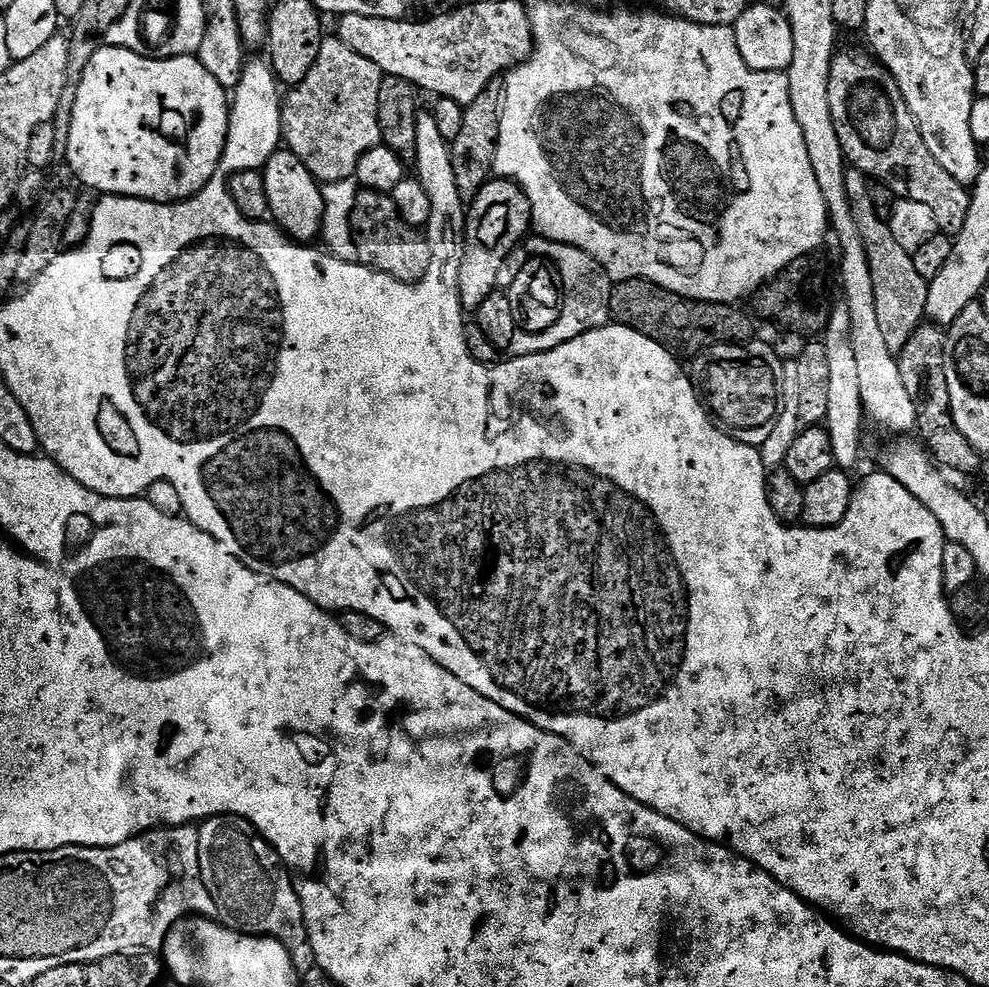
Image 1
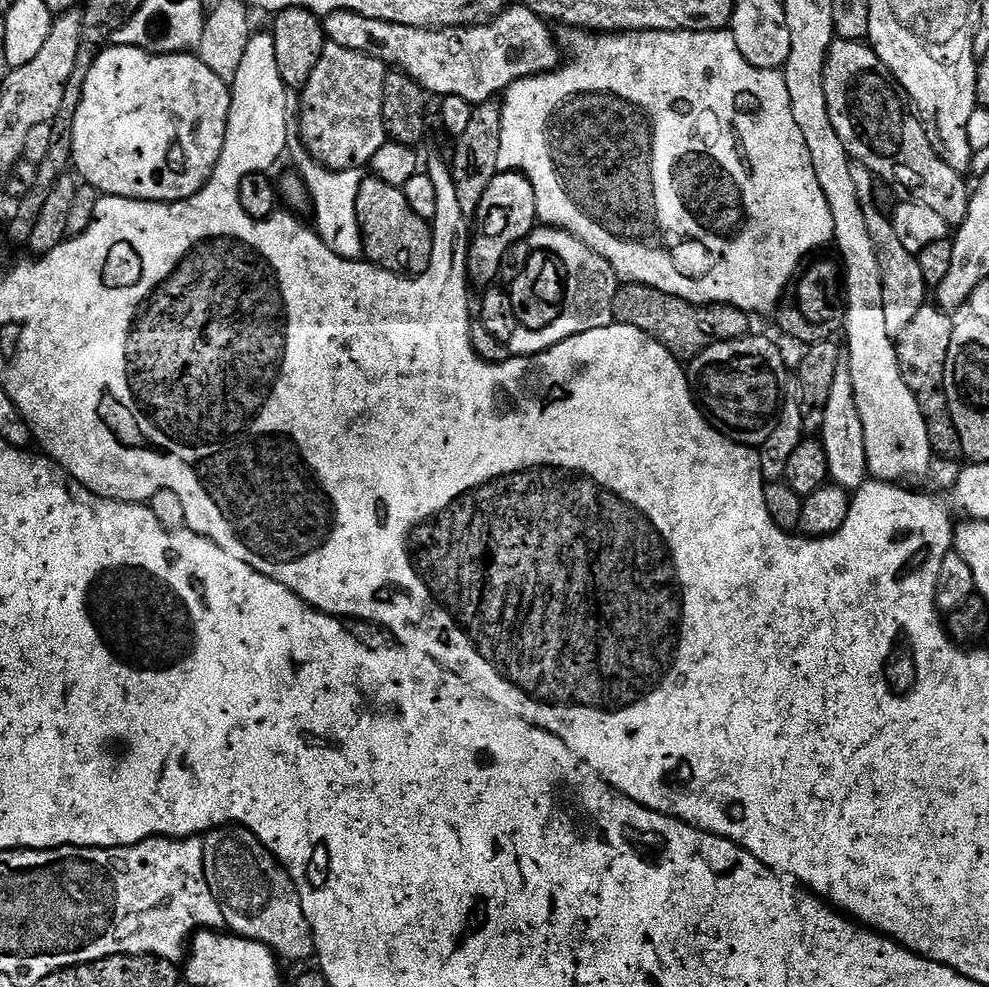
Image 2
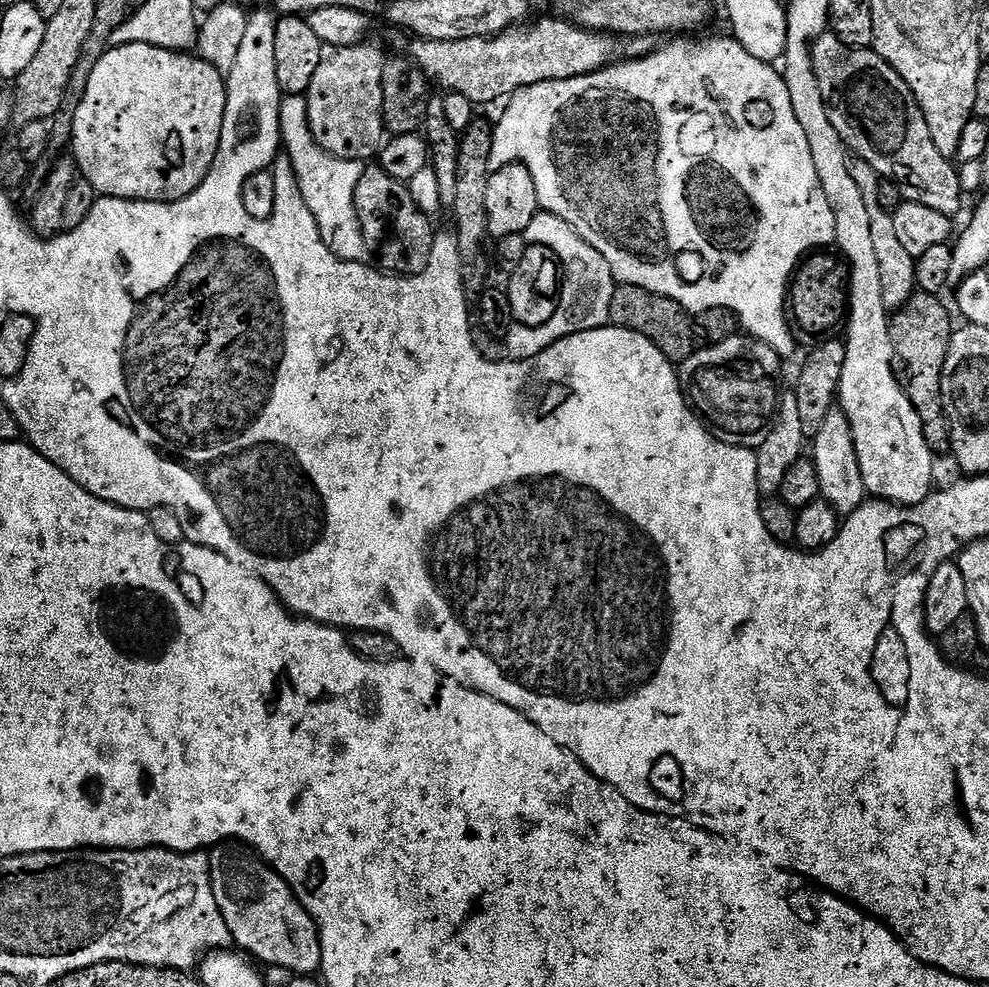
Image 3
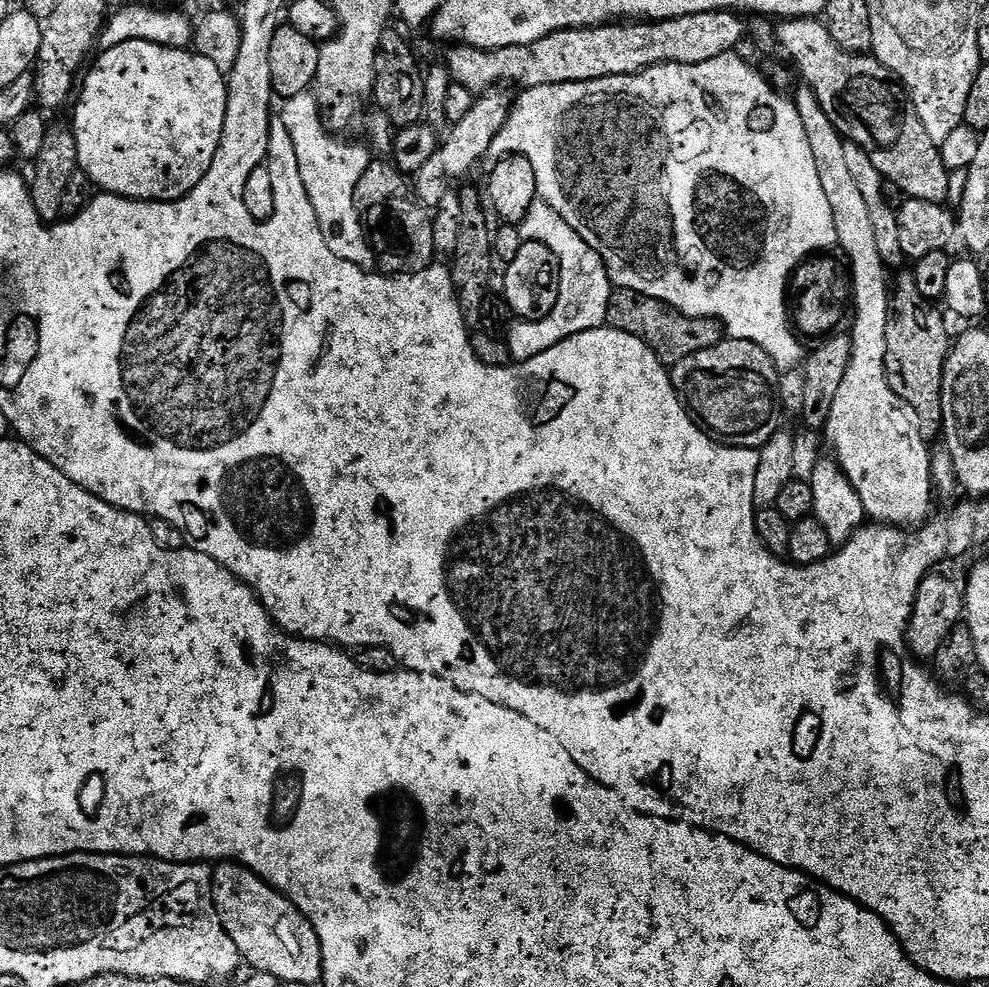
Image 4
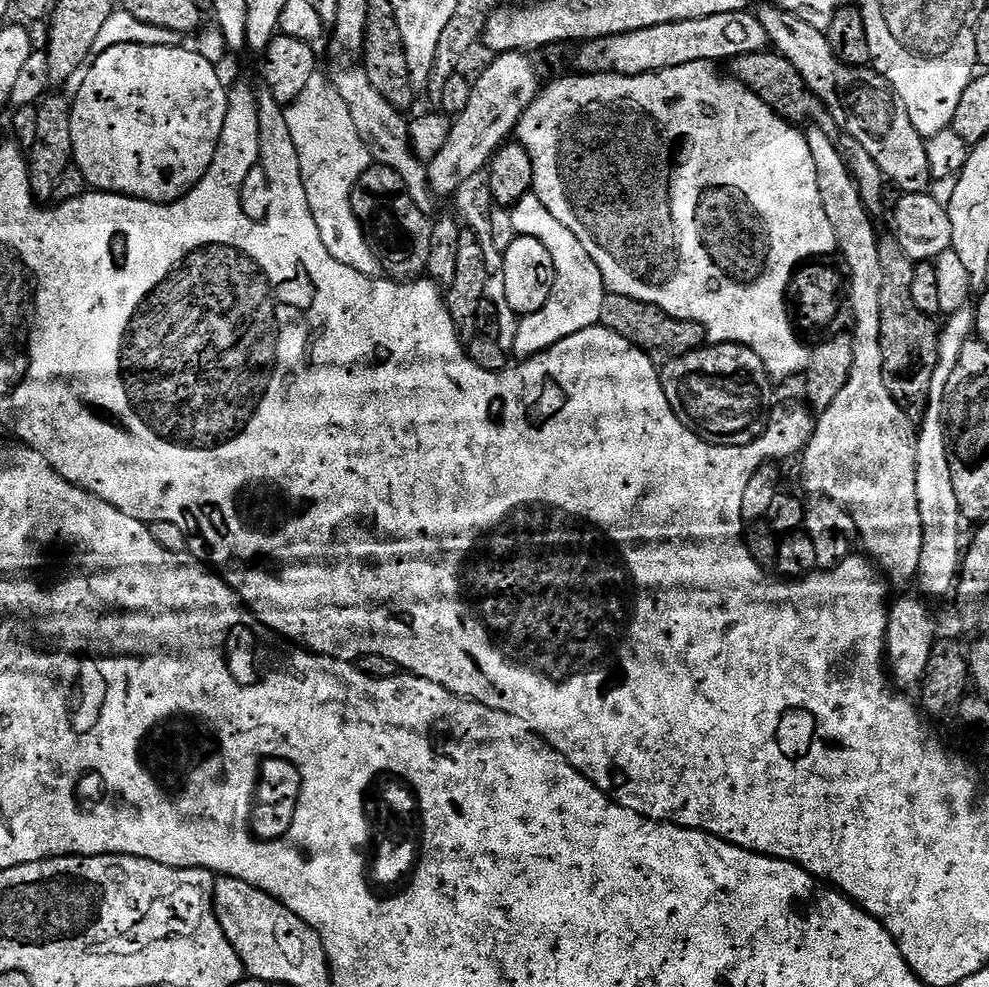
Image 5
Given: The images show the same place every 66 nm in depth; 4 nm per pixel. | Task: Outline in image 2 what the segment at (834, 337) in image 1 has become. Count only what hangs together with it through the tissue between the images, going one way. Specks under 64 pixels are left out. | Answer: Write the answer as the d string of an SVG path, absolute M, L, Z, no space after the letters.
M840 362L836 365L829 401L826 402L826 411L818 436L823 450L826 452L829 479L837 487L847 492L855 492L867 481L868 463L866 462L865 434L862 431L862 420L858 416L853 383L846 362Z

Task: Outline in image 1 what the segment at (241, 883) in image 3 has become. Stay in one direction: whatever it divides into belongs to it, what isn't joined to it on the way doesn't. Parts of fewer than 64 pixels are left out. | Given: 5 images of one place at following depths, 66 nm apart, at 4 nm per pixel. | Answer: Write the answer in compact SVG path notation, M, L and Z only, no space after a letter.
M211 816L199 825L199 830L202 878L216 899L223 923L241 934L273 936L289 949L303 949L308 942L308 927L293 873L288 871L271 844L257 832L255 825L243 816Z

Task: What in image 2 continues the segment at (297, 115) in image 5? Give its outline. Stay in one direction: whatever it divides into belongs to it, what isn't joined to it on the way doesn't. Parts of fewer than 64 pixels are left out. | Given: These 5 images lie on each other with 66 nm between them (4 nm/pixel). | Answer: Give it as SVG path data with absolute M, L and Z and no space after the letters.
M299 142L291 145L291 156L293 162L296 163L295 171L303 178L304 184L308 188L311 211L313 213L316 211L314 231L320 235L321 243L330 250L334 250L334 254L338 254L344 260L361 259L364 255L364 247L362 246L356 203L360 183L364 180L365 173L358 168L341 172L323 168Z

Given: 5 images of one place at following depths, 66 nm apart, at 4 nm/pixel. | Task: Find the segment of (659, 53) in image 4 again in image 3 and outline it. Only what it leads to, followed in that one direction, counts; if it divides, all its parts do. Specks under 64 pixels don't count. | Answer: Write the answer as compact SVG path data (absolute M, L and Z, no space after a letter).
M567 18L556 19L560 20L521 22L497 36L461 40L416 38L411 41L410 56L433 85L441 84L445 93L466 94L472 104L483 106L510 98L518 90L538 82L588 76L591 72L609 68L611 64L649 56L658 47L655 35L613 36L610 32L579 28Z

